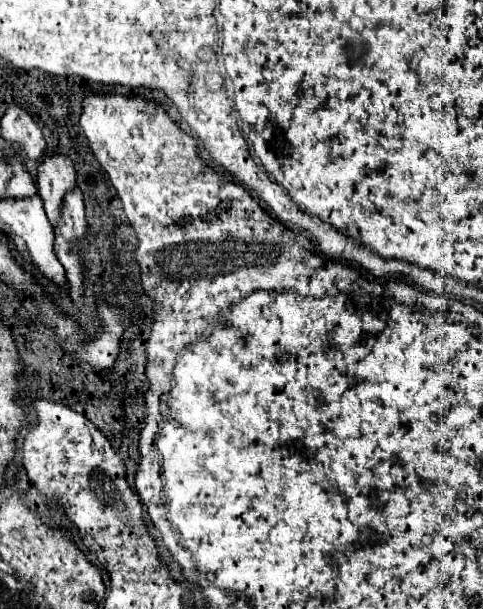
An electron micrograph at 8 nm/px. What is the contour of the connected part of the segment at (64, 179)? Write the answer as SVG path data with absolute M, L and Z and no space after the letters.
M62 154L44 156L42 164L38 164L38 176L36 176L38 196L44 200L44 208L52 224L58 224L62 196L74 186L74 182L76 182L76 170L74 162L68 156Z

